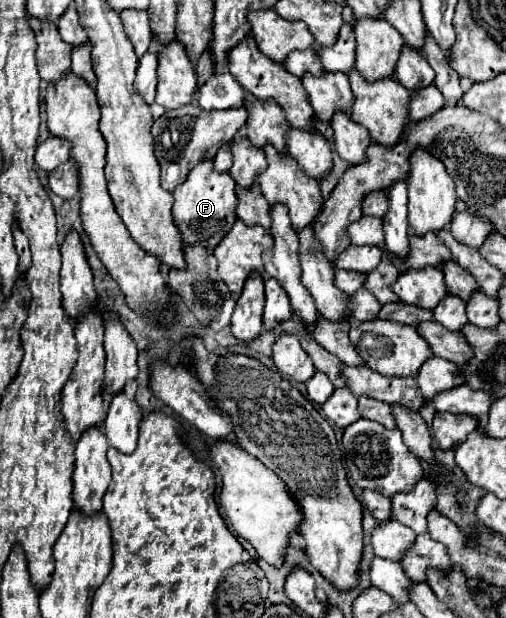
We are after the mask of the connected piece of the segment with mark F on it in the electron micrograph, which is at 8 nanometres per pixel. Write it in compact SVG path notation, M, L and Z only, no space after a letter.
M224 143L216 157L214 157L214 169L212 169L212 159L202 161L198 167L190 171L186 181L174 189L174 207L172 207L172 217L174 223L182 235L182 241L186 245L200 243L206 249L214 249L224 235L230 231L230 227L236 221L236 183L234 179L226 173L232 165L232 153L228 143Z

